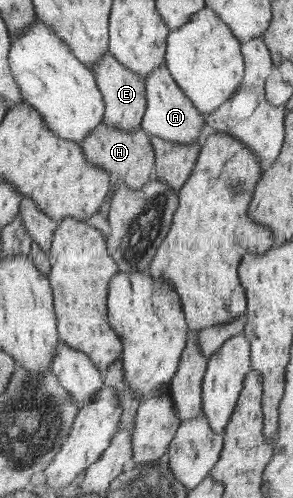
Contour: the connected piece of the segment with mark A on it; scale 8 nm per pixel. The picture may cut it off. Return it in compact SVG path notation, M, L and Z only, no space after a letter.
M167 63L152 71L146 78L147 83L147 111L143 118L143 129L152 137L159 136L180 144L198 143L204 139L210 129L206 116L196 108L192 99L174 80Z

